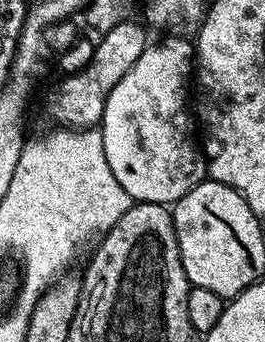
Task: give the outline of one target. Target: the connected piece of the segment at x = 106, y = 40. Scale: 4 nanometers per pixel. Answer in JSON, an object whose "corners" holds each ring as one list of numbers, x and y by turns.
{"corners":[[122,21,114,25,114,29,99,36,94,57,90,57,90,65,86,65,86,69,76,75,64,75,61,78,61,83,52,95,52,115,60,122,57,124,68,129,92,129,104,118,104,106,106,97,110,97,110,89,114,89,114,85,118,85,118,81,130,73,134,61,138,61,138,57,142,57,150,45,145,24,140,21,128,22]]}

